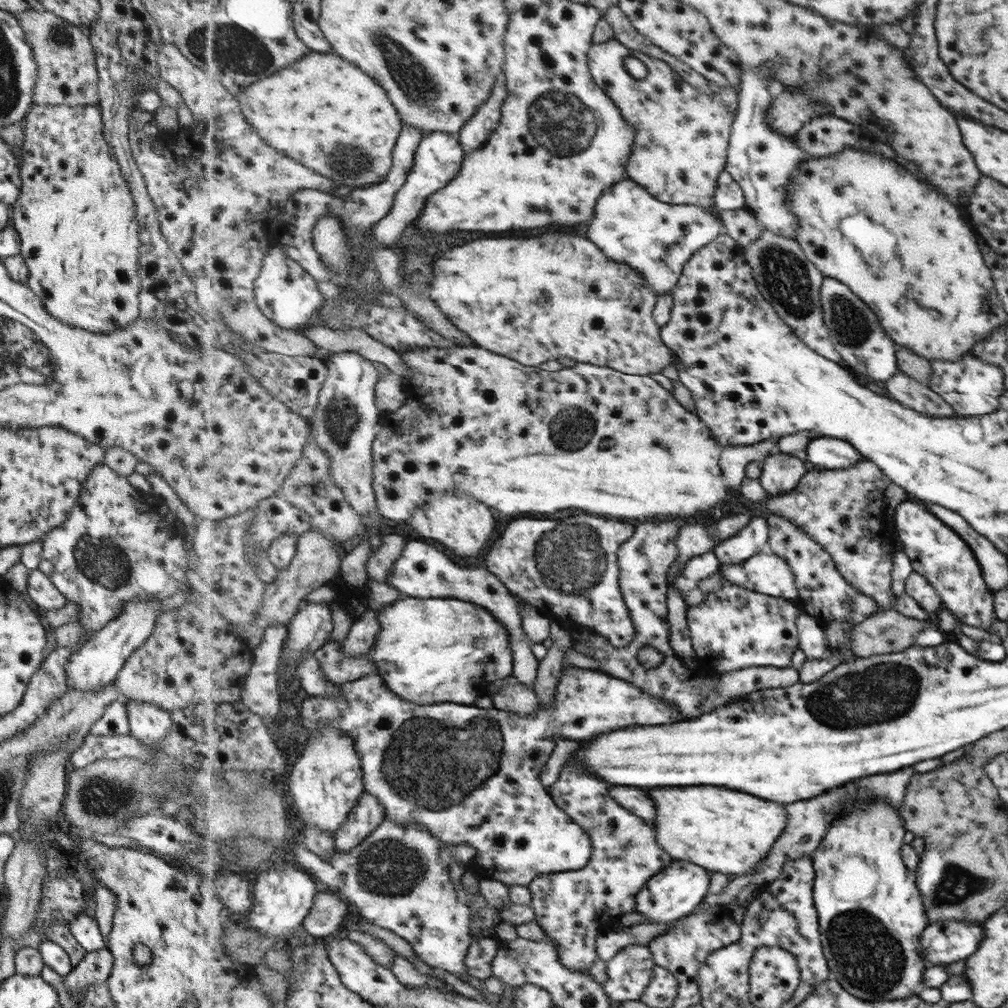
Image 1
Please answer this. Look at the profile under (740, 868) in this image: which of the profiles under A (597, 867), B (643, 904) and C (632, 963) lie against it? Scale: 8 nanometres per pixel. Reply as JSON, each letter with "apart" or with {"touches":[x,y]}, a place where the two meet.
{"A":{"touches":[660,844]},"B":{"touches":[694,863]},"C":"apart"}

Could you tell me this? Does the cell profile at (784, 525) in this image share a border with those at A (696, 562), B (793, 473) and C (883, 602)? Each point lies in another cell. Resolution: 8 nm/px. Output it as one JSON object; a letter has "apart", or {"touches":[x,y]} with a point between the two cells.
{"A":"apart","B":"apart","C":{"touches":[830,557]}}

